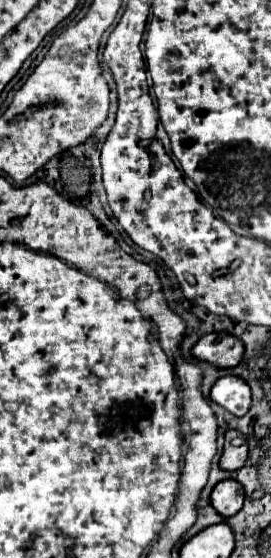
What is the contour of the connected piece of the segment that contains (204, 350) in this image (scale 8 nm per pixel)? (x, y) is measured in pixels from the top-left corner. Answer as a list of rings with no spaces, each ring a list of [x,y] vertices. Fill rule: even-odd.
[[[216,331],[204,335],[192,347],[192,355],[200,361],[208,361],[218,367],[236,367],[242,361],[244,343],[226,331]]]

